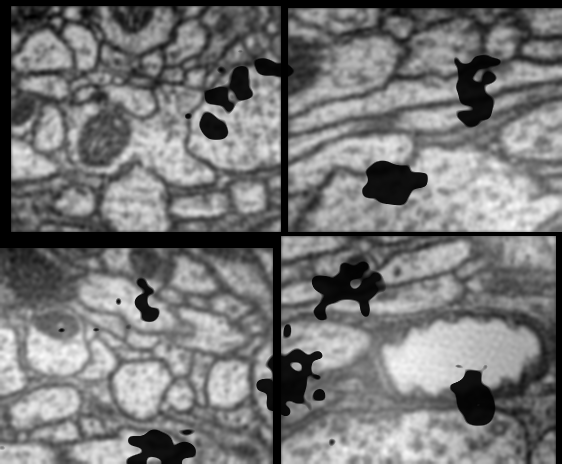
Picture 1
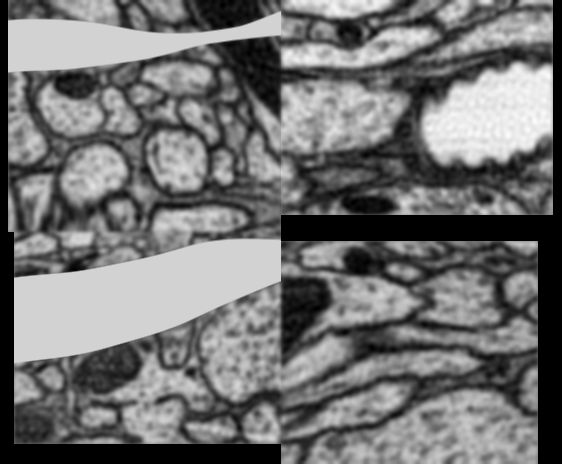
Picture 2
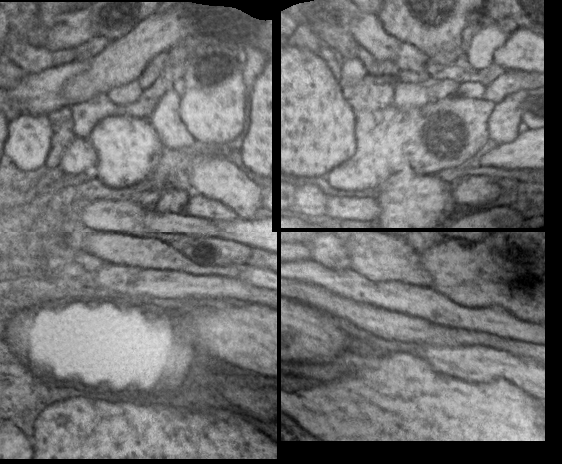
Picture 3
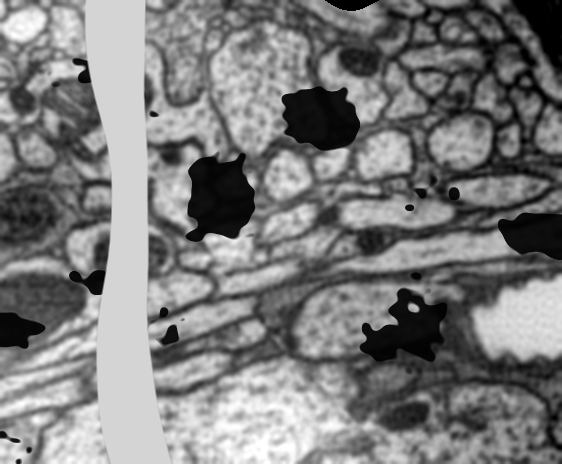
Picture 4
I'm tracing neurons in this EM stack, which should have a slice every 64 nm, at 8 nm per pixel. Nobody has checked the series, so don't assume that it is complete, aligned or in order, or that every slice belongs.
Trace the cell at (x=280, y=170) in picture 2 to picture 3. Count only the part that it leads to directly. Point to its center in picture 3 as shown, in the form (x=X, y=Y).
(x=29, y=141)

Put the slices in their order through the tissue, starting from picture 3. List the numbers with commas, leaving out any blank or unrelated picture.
3, 1, 2, 4

